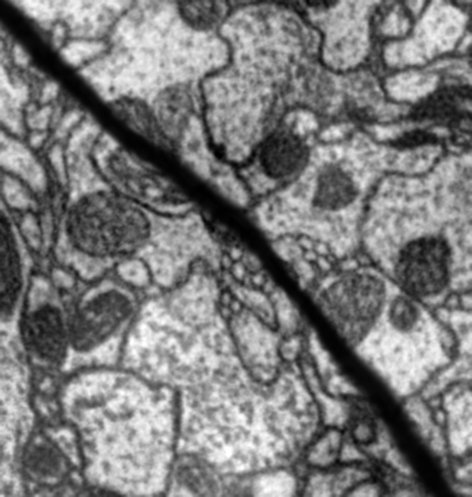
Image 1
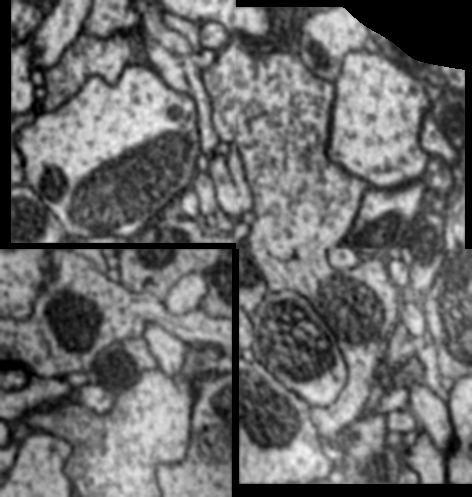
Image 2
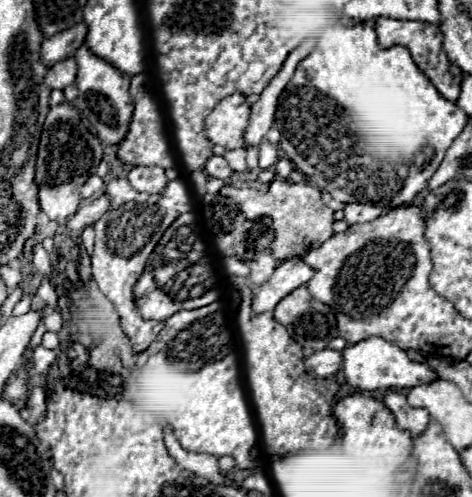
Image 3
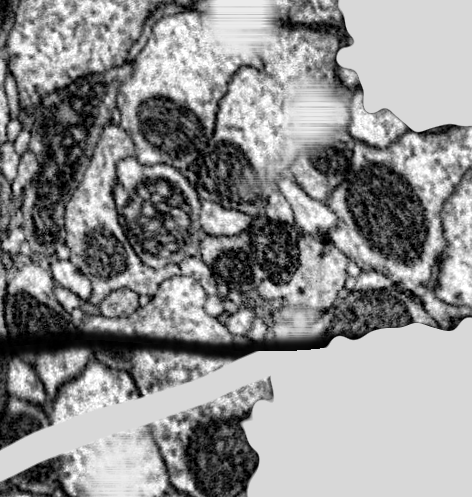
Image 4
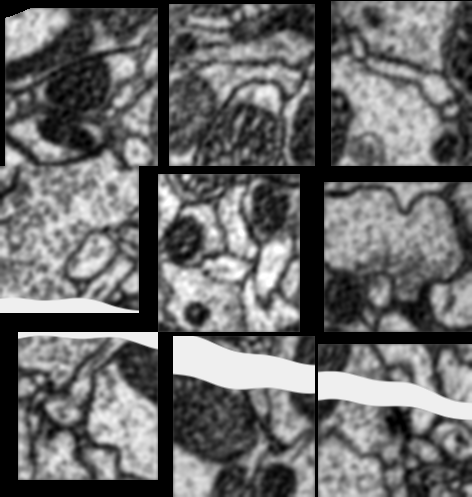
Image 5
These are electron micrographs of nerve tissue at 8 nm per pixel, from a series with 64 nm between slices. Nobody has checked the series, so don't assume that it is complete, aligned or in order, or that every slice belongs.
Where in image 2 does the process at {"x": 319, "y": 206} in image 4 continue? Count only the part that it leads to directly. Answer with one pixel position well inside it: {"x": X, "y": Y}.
{"x": 169, "y": 352}

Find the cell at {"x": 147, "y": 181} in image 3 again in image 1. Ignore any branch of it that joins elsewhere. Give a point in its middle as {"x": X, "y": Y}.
{"x": 131, "y": 272}

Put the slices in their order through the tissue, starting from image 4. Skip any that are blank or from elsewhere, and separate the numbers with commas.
4, 3, 5, 2, 1

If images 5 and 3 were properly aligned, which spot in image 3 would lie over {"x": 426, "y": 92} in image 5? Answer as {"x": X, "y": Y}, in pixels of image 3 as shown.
{"x": 197, "y": 455}

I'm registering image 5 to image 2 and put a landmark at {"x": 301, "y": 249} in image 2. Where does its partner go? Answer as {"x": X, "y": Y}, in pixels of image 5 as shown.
{"x": 131, "y": 168}

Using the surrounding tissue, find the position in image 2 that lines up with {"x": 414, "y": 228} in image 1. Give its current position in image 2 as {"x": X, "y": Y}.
{"x": 12, "y": 267}

